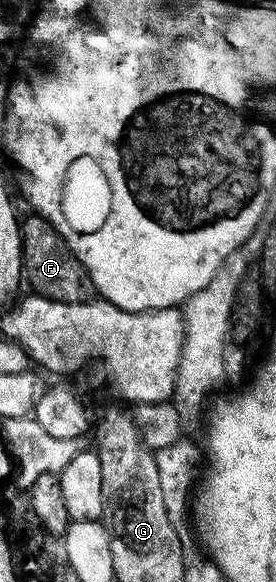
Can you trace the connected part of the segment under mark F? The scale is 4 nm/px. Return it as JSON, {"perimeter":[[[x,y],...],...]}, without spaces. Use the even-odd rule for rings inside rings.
{"perimeter":[[[30,212],[30,215],[20,222],[22,232],[22,272],[25,285],[30,285],[29,289],[48,301],[67,302],[69,305],[77,302],[88,302],[95,297],[96,291],[92,276],[84,268],[81,260],[74,255],[74,251],[56,232],[56,228],[47,218],[42,217],[37,212]]]}

